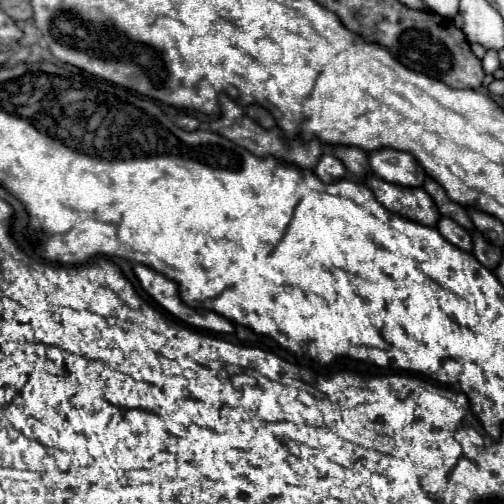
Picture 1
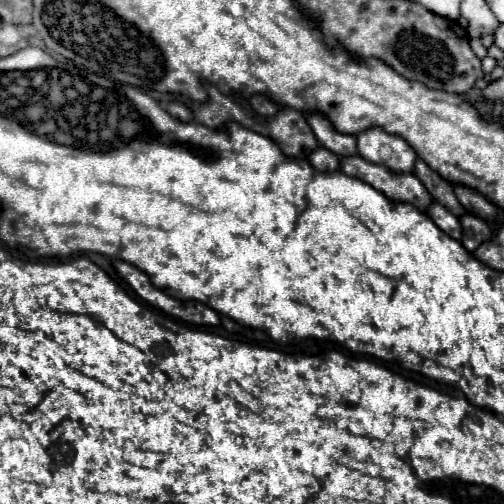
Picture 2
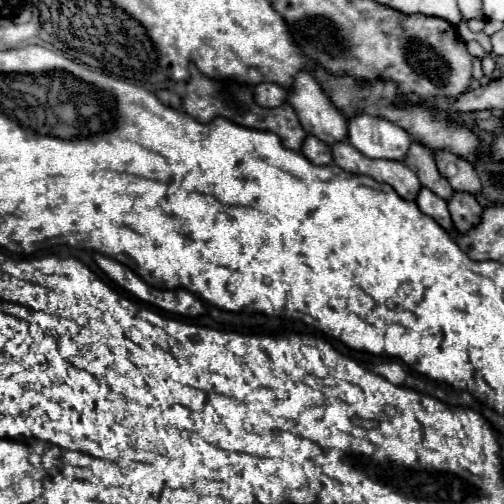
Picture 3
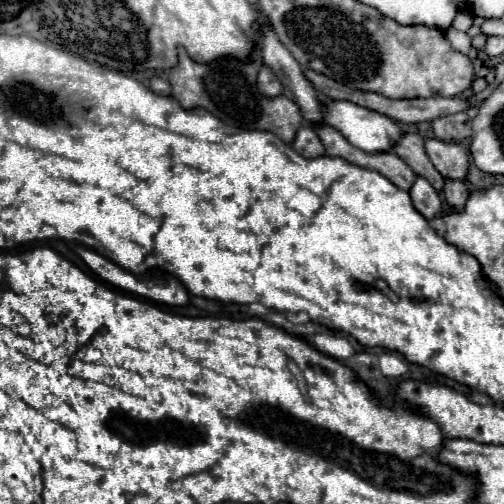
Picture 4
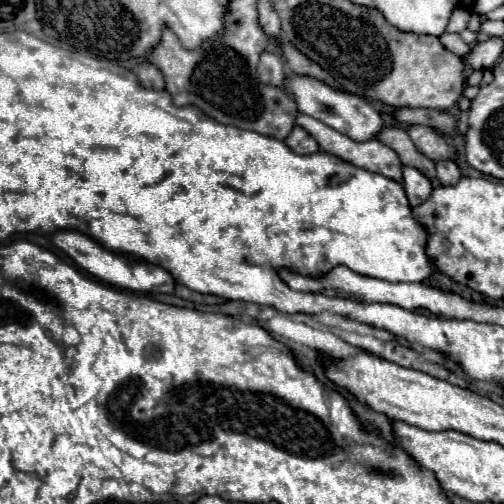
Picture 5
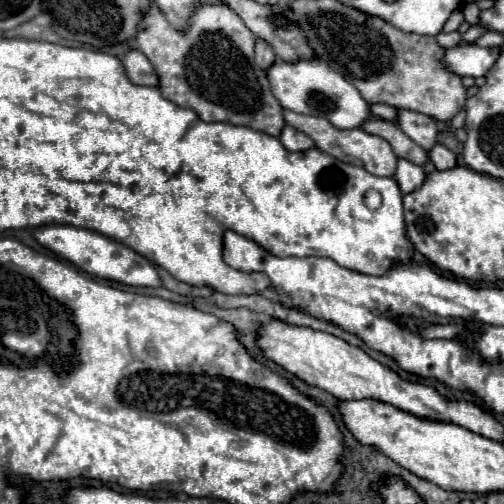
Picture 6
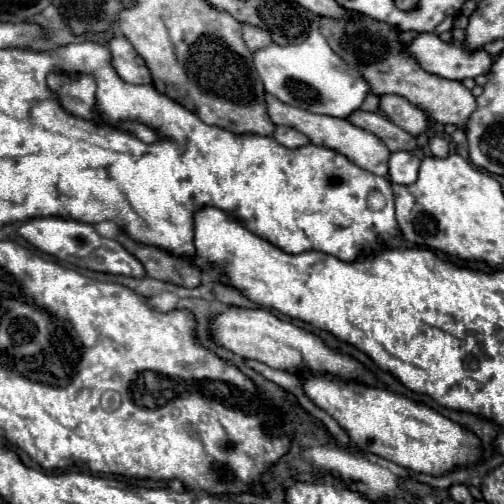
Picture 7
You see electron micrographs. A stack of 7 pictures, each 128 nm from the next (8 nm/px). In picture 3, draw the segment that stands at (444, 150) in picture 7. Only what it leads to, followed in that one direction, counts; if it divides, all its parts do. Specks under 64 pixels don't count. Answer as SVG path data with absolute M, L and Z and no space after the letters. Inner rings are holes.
M456 192L452 200L448 202L448 210L452 214L454 228L462 234L472 230L480 222L480 216L482 216L482 208L476 202L476 198L466 192Z

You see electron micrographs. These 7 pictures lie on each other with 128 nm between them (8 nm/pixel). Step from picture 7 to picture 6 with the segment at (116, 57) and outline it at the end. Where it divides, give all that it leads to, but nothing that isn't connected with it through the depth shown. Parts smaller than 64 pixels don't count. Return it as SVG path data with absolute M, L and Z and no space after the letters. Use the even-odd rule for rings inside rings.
M132 50L122 58L122 64L128 72L128 78L138 84L138 86L158 86L158 74L154 70L154 66L150 64L150 60L138 52Z

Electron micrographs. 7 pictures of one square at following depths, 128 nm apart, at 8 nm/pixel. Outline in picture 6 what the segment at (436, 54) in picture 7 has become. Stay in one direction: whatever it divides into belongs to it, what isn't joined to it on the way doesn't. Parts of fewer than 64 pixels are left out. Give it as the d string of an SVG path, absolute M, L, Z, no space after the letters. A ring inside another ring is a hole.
M460 44L456 48L446 50L444 64L450 72L458 76L486 76L486 72L492 68L492 64L498 60L500 48L480 48L476 44Z

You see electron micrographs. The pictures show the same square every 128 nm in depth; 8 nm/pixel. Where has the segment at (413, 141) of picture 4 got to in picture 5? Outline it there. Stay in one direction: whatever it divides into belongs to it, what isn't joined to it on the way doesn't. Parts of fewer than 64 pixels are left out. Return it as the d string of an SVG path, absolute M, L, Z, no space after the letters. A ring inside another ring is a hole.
M384 128L380 134L378 134L378 140L382 144L386 144L388 148L392 148L404 166L412 166L416 170L420 170L424 176L428 176L430 180L436 178L436 168L434 168L434 162L428 160L424 154L420 154L414 146L414 142L410 140L408 132L402 130L402 128Z

